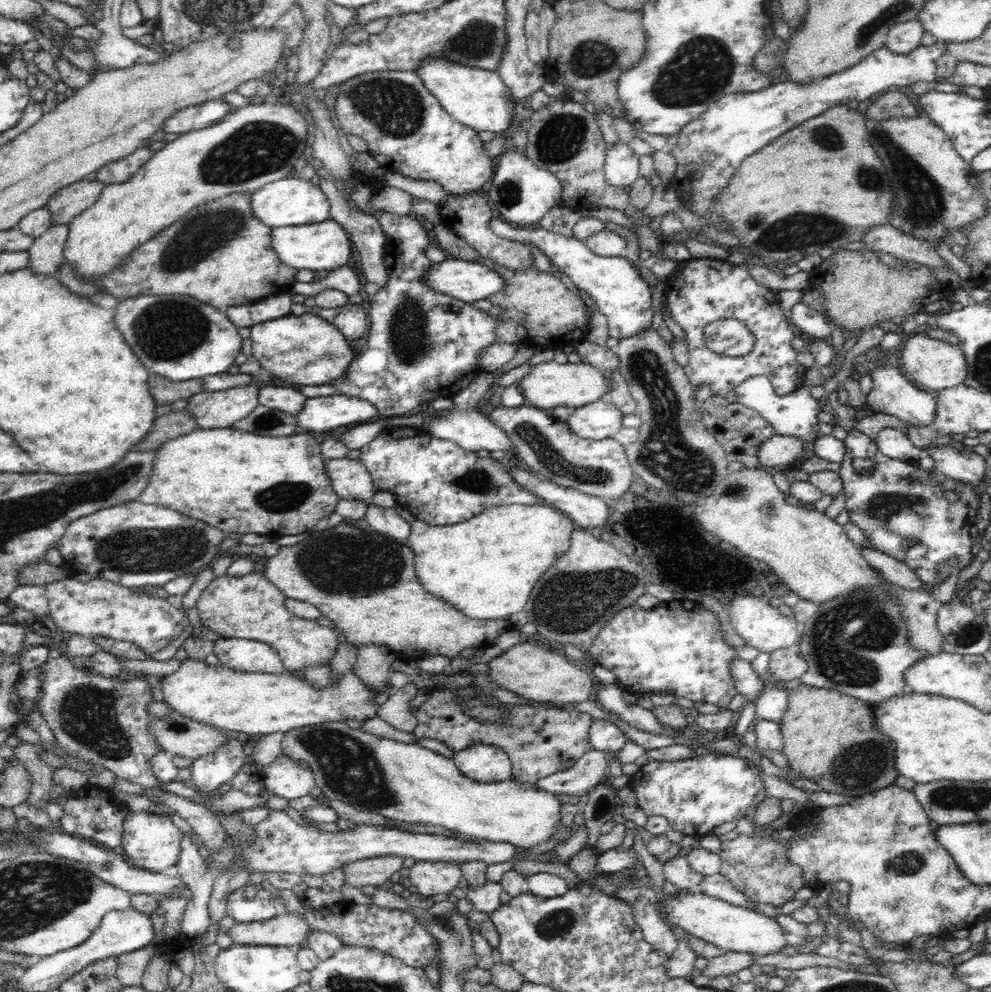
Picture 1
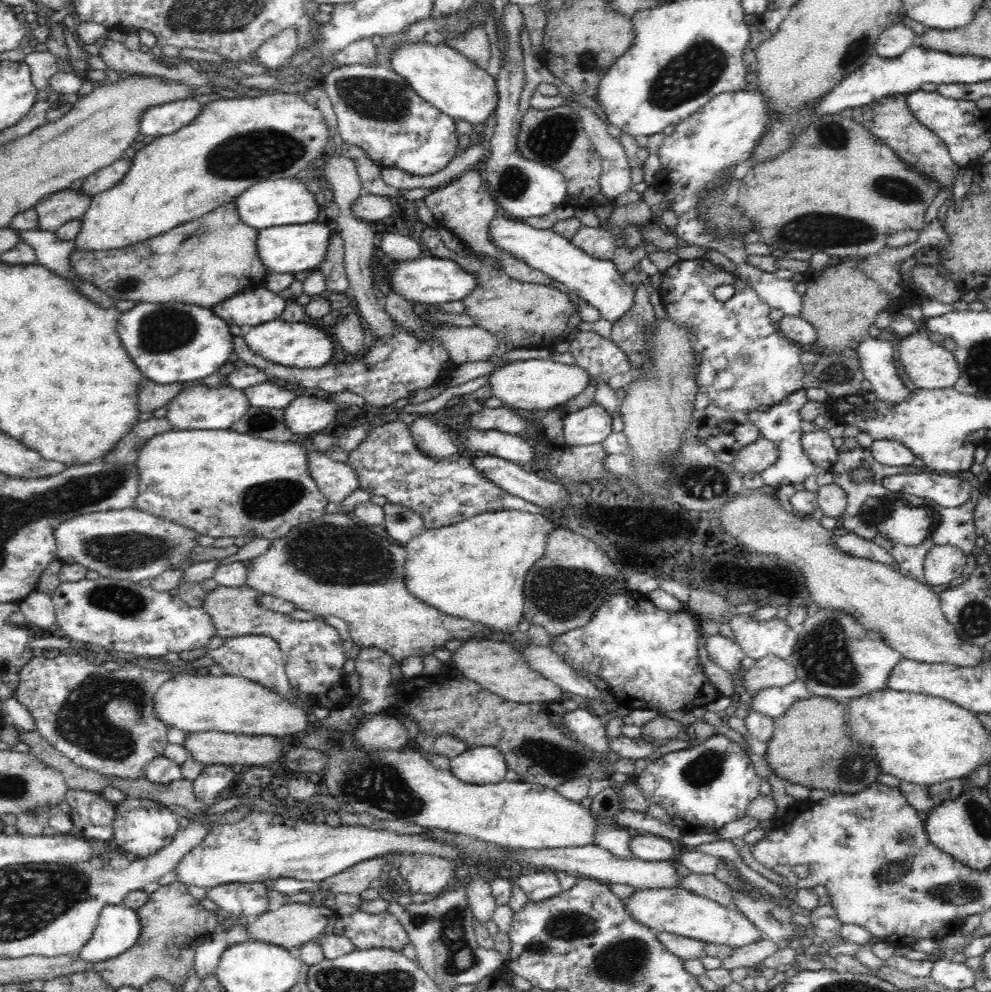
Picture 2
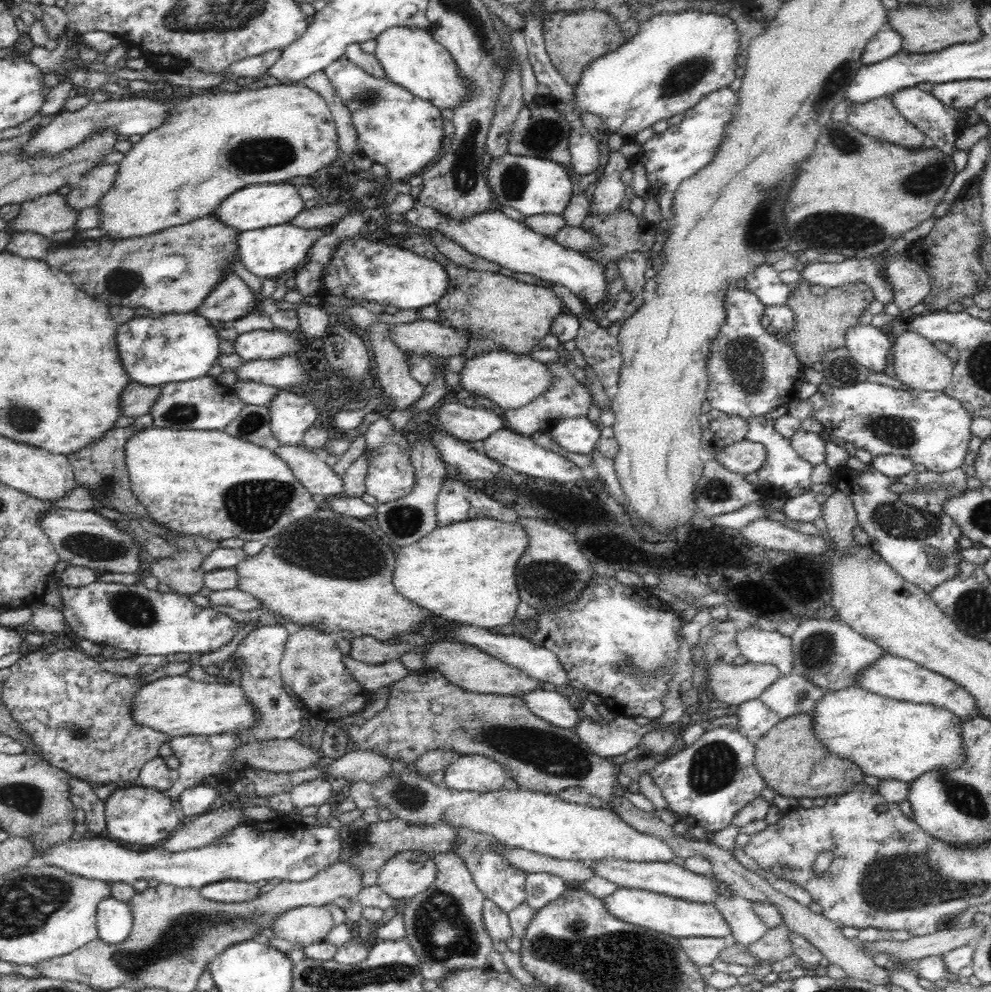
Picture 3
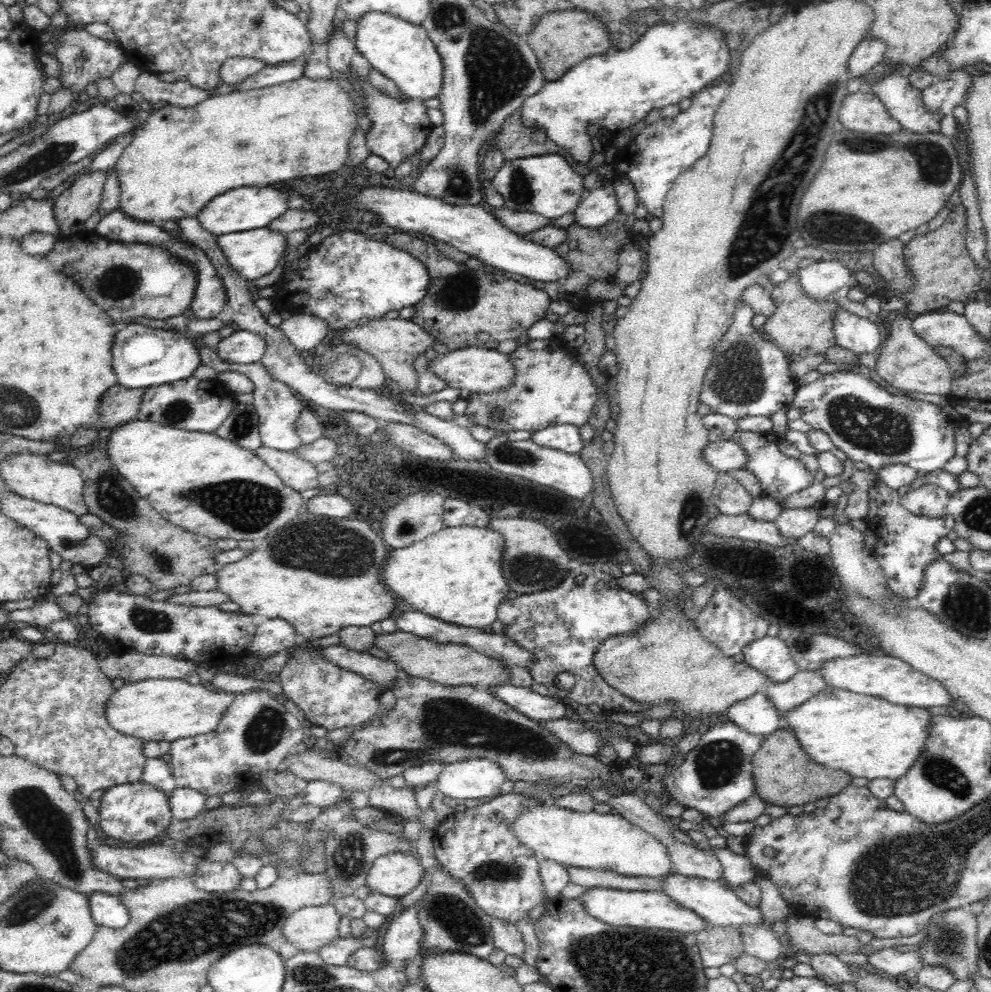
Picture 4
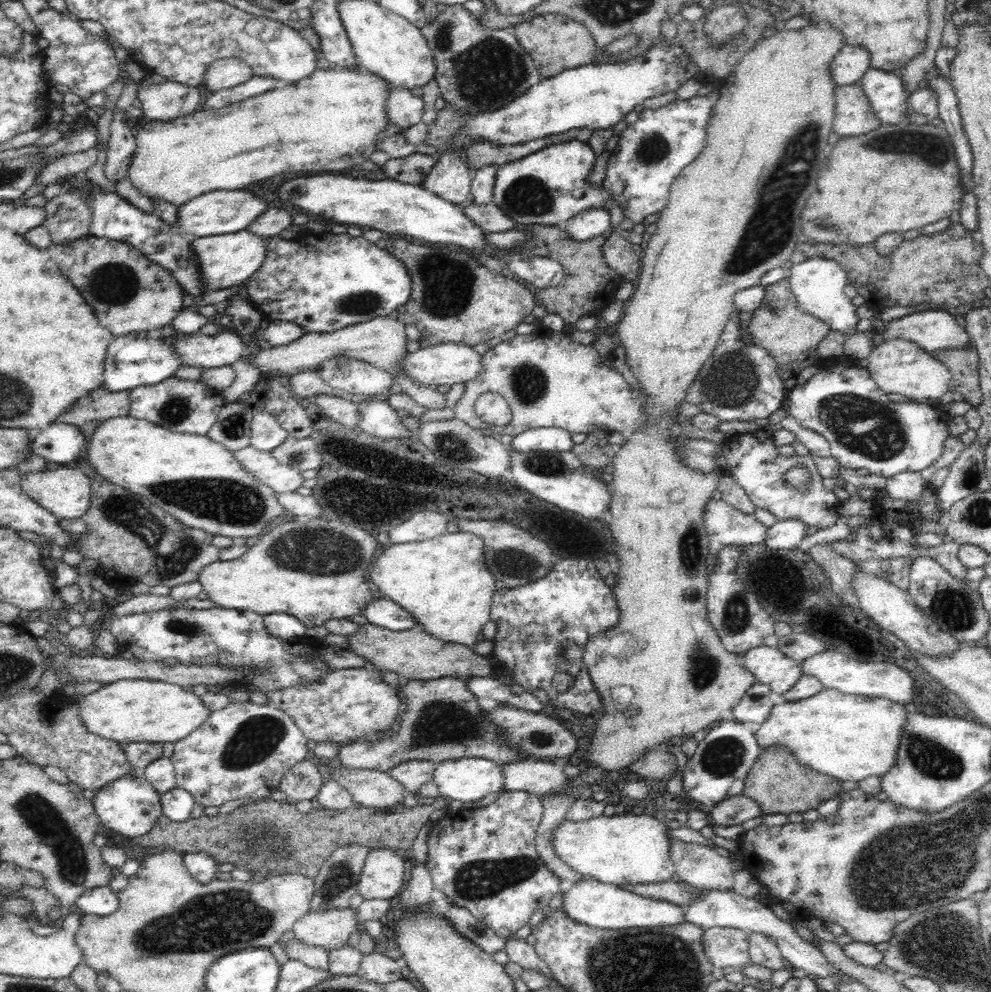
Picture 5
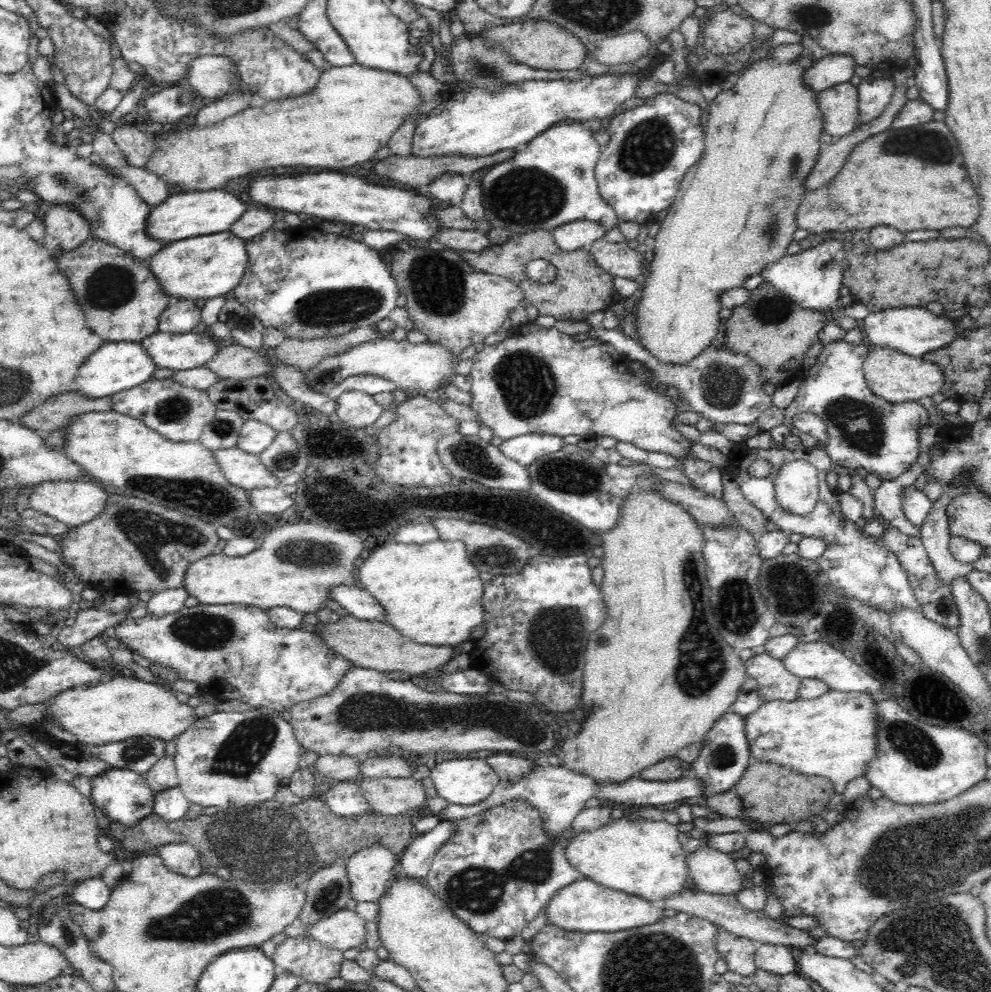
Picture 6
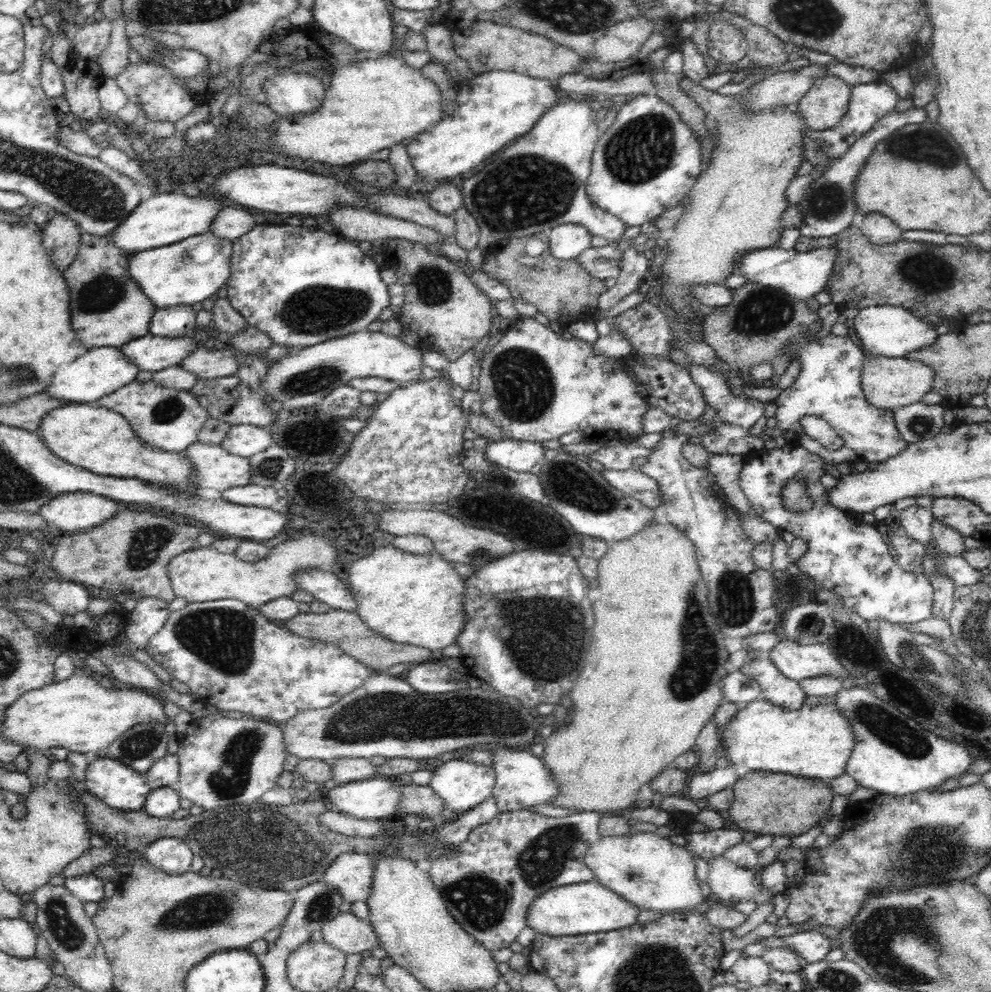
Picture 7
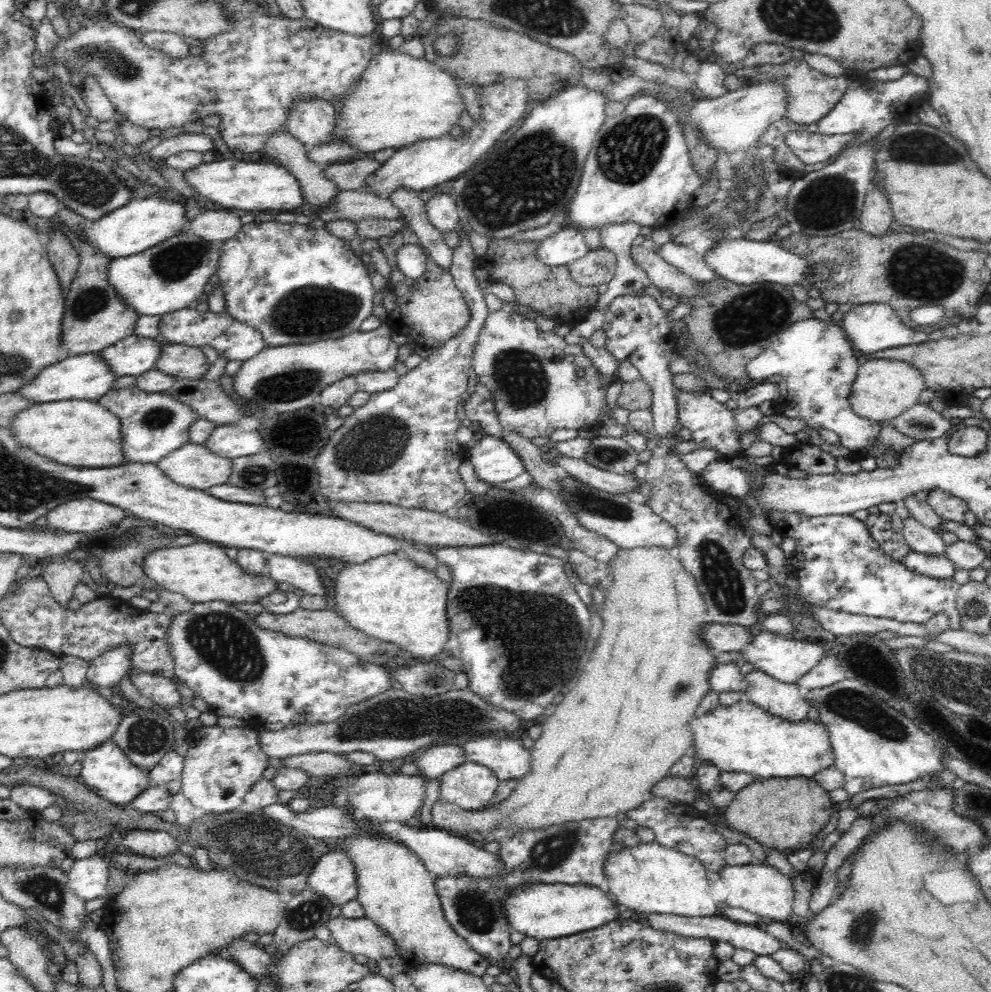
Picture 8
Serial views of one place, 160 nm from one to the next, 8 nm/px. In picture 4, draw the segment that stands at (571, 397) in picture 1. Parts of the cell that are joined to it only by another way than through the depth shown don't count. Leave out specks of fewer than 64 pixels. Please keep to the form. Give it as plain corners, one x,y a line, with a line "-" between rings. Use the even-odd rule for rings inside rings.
471,346
448,351
434,360
429,360
429,369
444,379
447,386
459,388
464,394
494,393
507,389
515,381
515,365
510,354
500,353
496,349

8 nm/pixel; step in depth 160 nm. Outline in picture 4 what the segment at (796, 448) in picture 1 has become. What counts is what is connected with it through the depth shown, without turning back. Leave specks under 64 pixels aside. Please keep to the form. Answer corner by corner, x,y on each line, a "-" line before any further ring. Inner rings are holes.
732,440
709,442
704,448
704,459
720,473
744,470
748,464
748,451

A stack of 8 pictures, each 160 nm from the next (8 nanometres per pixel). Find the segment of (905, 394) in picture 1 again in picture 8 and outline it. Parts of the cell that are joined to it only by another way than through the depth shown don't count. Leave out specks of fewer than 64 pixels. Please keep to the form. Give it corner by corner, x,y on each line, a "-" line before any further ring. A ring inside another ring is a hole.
751,239
722,240
715,242
703,254
703,261
717,276
736,284
754,284
755,282
773,282
781,285
798,285
810,282
805,270
807,262
800,255
786,251
780,243
772,241
754,241

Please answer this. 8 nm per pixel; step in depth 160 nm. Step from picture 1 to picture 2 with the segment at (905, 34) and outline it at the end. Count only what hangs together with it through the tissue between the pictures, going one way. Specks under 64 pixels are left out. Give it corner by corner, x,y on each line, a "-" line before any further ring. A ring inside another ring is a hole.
901,22
884,30
876,44
875,54
882,58
896,58
916,45
916,33

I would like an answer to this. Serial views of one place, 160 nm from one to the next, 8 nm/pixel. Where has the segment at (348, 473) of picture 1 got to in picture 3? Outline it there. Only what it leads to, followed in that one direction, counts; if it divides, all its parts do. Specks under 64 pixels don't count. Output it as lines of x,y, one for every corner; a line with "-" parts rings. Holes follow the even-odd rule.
279,446
276,457
288,463
296,479
310,494
322,494
329,498
340,495
344,490
344,478
337,476
328,466
324,455
304,446

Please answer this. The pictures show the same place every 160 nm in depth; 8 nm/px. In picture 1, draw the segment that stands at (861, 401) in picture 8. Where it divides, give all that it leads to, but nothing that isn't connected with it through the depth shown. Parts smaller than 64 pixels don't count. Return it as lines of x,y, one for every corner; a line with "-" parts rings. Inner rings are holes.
914,334
903,344
900,370
908,378
928,390
949,389
963,384
967,377
967,358
960,345

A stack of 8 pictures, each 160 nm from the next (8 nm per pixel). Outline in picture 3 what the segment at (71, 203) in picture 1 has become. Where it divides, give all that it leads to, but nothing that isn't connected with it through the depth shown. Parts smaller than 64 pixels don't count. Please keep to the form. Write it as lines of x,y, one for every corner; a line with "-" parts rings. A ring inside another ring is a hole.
45,194
19,205
18,216
7,222
9,232
35,232
52,243
63,243
77,236
74,224
79,213
68,206
64,195

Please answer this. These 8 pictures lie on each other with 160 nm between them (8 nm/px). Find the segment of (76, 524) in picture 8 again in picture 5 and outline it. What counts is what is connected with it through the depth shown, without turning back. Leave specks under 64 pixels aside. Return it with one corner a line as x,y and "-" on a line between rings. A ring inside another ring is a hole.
81,464
66,468
47,469
42,472
29,473
20,476
21,489
40,507
52,512
58,519
73,520
81,518
88,510
91,502
92,480
89,471

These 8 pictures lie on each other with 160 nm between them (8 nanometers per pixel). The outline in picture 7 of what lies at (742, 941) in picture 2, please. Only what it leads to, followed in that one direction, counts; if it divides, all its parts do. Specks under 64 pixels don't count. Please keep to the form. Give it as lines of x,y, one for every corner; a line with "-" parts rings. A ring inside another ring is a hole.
598,881
579,882
578,884
554,887
539,894
528,907
526,924
534,929
536,935
568,937
628,928
638,922
639,912
640,908
630,904
612,890
608,890

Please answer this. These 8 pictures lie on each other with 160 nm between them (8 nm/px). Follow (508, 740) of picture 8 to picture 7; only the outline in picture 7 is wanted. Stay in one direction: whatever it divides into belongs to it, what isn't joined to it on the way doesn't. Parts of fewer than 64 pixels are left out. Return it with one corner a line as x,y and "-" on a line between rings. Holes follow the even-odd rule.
500,747
492,751
495,770
495,787
492,797
496,799
499,812
512,812
521,807
536,806
536,804
553,804
559,793
559,784
549,777
541,757
536,757
530,750

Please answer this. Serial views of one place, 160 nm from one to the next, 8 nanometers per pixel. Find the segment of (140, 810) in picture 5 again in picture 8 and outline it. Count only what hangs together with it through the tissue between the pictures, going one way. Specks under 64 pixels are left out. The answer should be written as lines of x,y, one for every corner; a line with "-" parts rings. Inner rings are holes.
106,739
84,753
79,779
106,801
113,802
114,805
129,807
131,800
149,787
149,772
132,763
128,755
124,754
124,751
116,745
114,739

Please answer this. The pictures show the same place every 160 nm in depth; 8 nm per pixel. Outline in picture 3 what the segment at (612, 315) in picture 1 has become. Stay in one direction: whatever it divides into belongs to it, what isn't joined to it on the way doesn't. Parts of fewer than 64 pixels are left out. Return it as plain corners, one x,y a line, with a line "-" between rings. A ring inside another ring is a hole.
416,199
414,207
404,213
403,218
414,226
441,232
474,256
496,262
501,268
532,274
550,283
565,286
580,298
585,306
597,306
593,308
599,309
601,313
618,306
616,300
609,300
606,295
608,287
602,262
596,262
580,251
564,249
550,236
536,234
536,231
528,228
522,221
508,218
502,211
492,210
468,217
464,221
456,221
430,206
420,204
419,199

